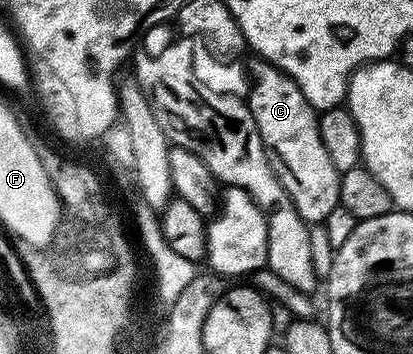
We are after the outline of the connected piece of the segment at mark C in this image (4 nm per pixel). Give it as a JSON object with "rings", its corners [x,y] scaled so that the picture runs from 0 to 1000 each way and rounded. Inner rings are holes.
{"rings":[[[610,167],[603,203],[613,223],[593,271],[598,308],[613,322],[613,345],[632,379],[646,455],[671,492],[680,525],[700,548],[705,579],[729,605],[746,636],[780,636],[792,607],[821,573],[821,500],[826,489],[806,469],[777,401],[768,311],[738,277],[702,215],[663,192],[644,169]]]}

